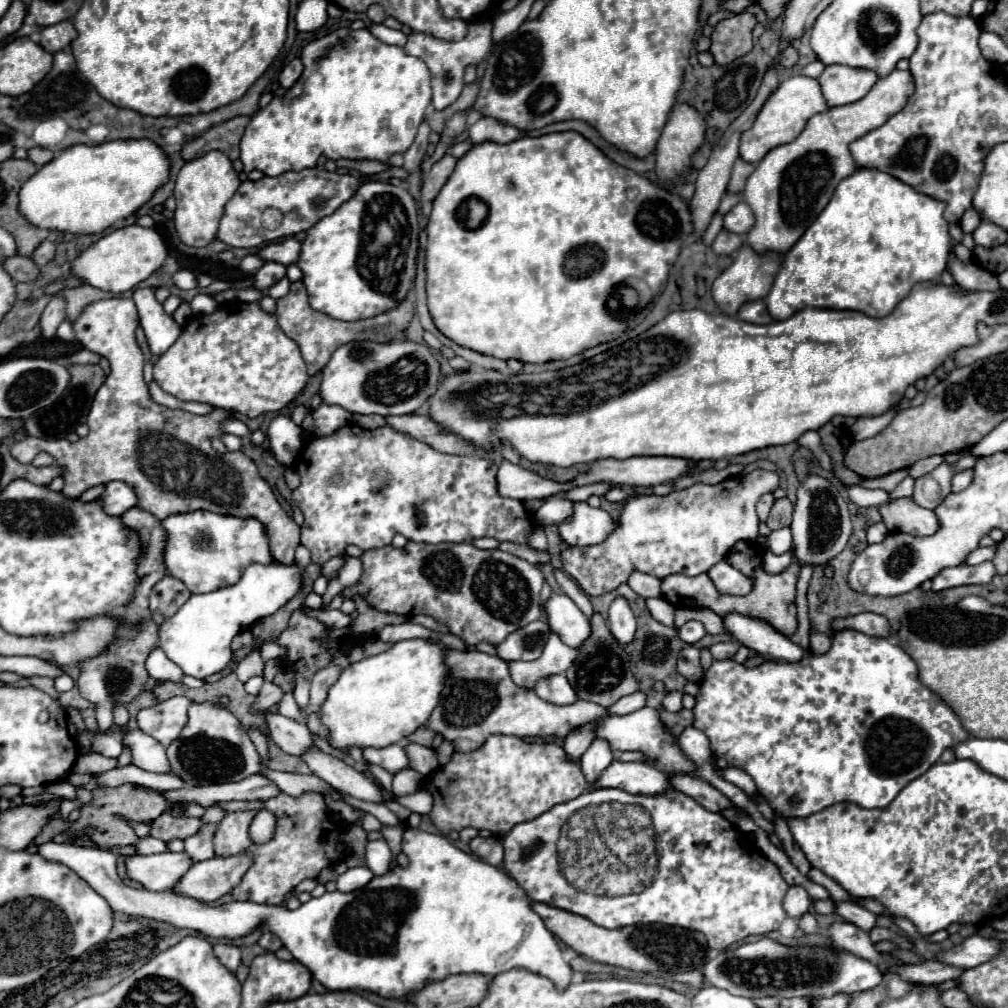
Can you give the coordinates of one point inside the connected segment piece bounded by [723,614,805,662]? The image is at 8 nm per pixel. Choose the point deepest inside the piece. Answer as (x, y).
(758, 636)

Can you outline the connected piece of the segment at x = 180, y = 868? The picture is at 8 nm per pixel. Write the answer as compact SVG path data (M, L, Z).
M165 852L151 856L129 856L125 858L125 874L127 878L143 884L151 892L169 890L187 870L191 862L185 858L185 852Z

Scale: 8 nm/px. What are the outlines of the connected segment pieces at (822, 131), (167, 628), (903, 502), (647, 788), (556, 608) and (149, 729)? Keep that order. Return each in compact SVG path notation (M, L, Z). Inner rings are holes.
M895 68L887 78L879 78L865 98L815 114L793 142L767 152L763 162L759 162L755 172L747 178L743 190L743 200L755 214L755 226L747 232L747 246L757 254L777 252L783 256L815 222L833 196L837 184L857 170L849 144L877 126L883 126L905 106L909 94L913 94L911 72Z
M277 560L269 564L249 564L237 584L217 588L209 594L191 594L189 600L161 624L159 648L189 676L207 678L223 670L233 656L231 640L241 634L241 630L251 628L257 620L285 606L301 588L301 574L303 570L297 564L281 564Z
M901 498L883 504L881 508L883 522L889 532L905 532L913 536L931 536L939 526L939 518L933 510L913 504L911 498Z
M613 762L593 788L621 788L629 794L657 796L671 788L669 780L669 774L649 762Z
M553 594L547 602L549 626L559 638L571 646L579 648L591 636L591 624L583 612L565 594Z
M175 696L165 702L157 702L151 708L143 708L137 714L137 728L153 736L167 748L175 738L179 738L181 730L185 728L187 710L191 704L193 704L191 698Z

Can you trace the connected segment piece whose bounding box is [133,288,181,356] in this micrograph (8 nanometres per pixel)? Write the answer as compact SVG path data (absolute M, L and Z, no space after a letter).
M151 288L135 290L133 302L137 306L139 318L145 322L141 324L141 328L145 330L151 352L155 356L165 354L173 346L173 342L179 338L181 326L169 314L165 314L163 306L155 300Z

